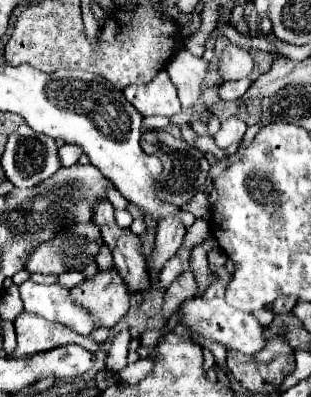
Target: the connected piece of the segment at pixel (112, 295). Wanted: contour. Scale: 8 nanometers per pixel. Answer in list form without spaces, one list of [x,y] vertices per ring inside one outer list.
[[[100,271],[92,281],[82,281],[70,291],[74,303],[94,317],[96,327],[112,329],[128,313],[128,297],[118,271]]]

